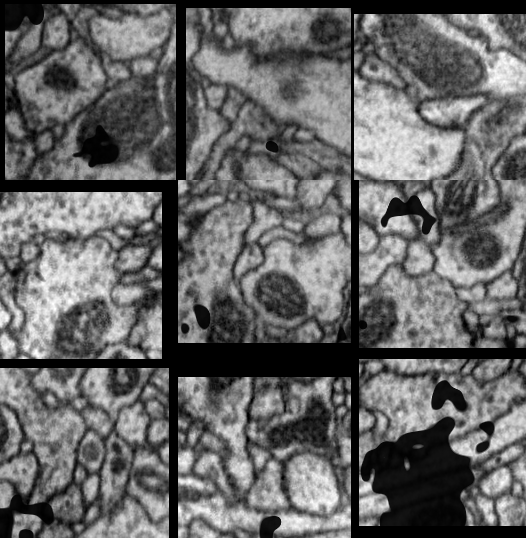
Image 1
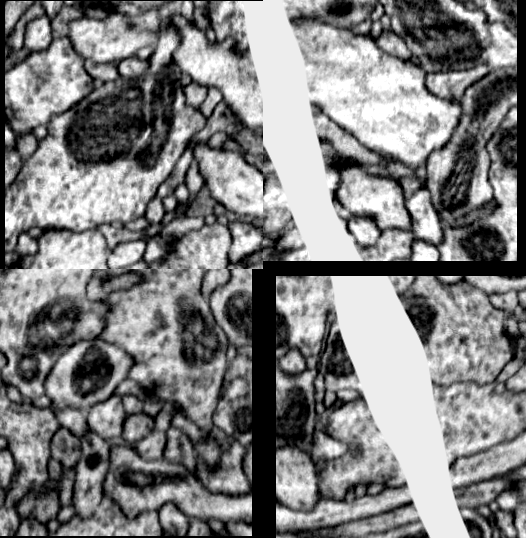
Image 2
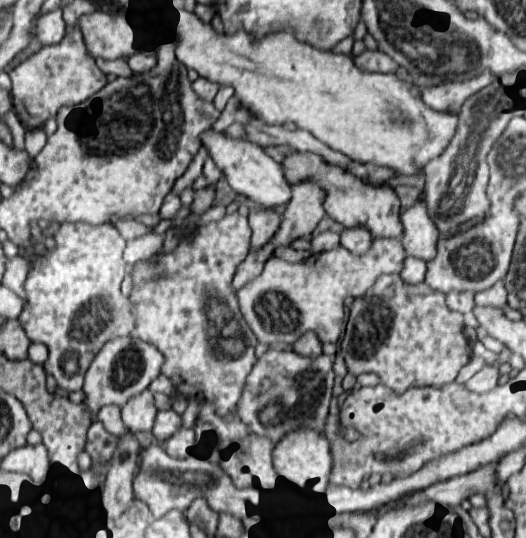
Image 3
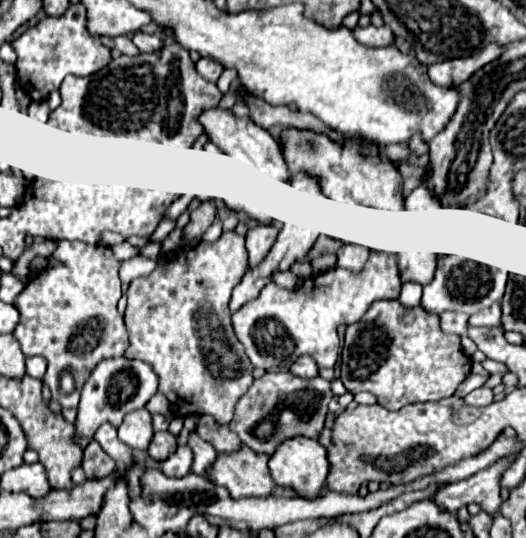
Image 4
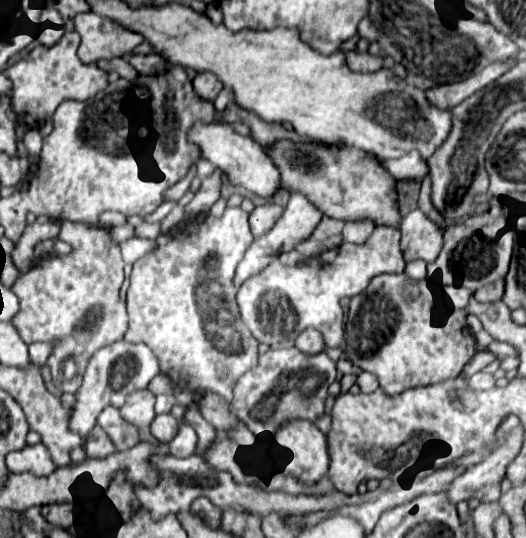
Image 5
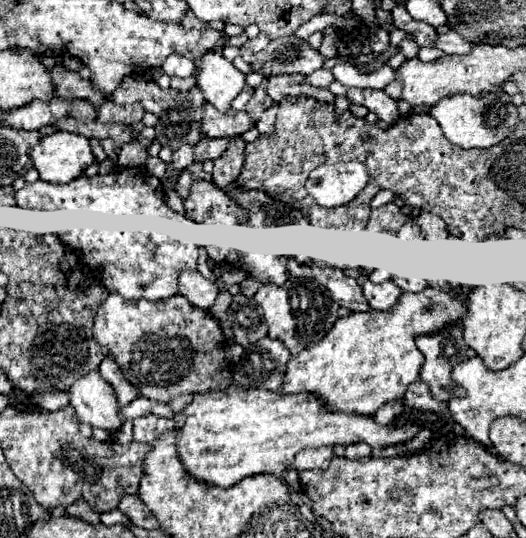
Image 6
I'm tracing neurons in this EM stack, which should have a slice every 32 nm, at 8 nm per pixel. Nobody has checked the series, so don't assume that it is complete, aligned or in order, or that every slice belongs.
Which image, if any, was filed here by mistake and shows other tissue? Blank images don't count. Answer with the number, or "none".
6

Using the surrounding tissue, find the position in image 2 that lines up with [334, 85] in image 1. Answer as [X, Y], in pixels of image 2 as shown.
[347, 59]

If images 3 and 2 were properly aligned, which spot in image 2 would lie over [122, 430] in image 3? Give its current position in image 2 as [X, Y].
[89, 434]

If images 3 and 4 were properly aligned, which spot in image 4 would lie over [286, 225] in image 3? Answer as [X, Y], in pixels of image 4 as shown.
[283, 245]

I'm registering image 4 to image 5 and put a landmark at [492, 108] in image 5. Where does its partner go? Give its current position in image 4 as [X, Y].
[496, 84]

